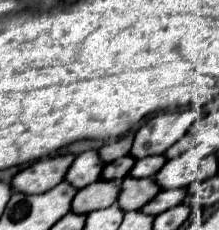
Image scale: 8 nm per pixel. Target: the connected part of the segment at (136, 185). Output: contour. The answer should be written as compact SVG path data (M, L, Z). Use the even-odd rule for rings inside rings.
M123 178L119 182L119 196L117 196L117 206L123 212L131 210L141 210L151 198L155 198L159 192L159 186L149 180L149 178Z

